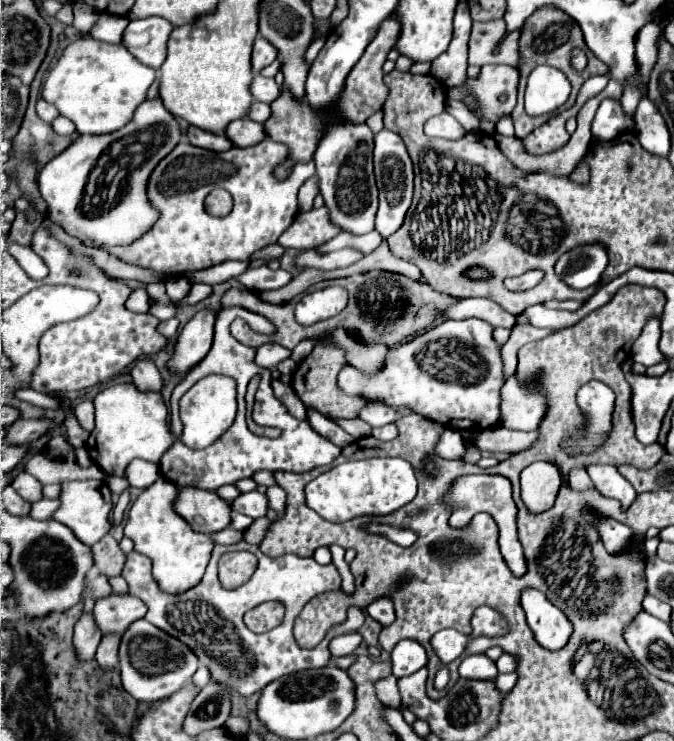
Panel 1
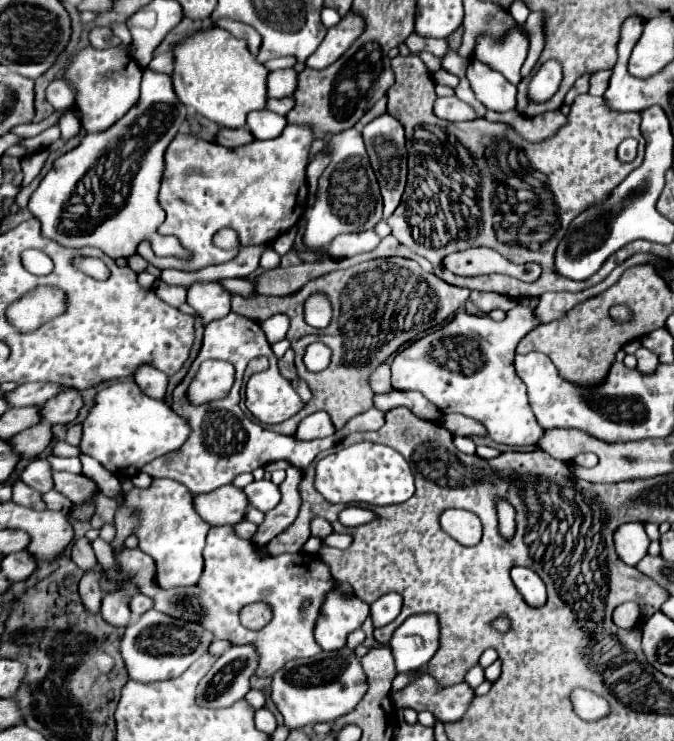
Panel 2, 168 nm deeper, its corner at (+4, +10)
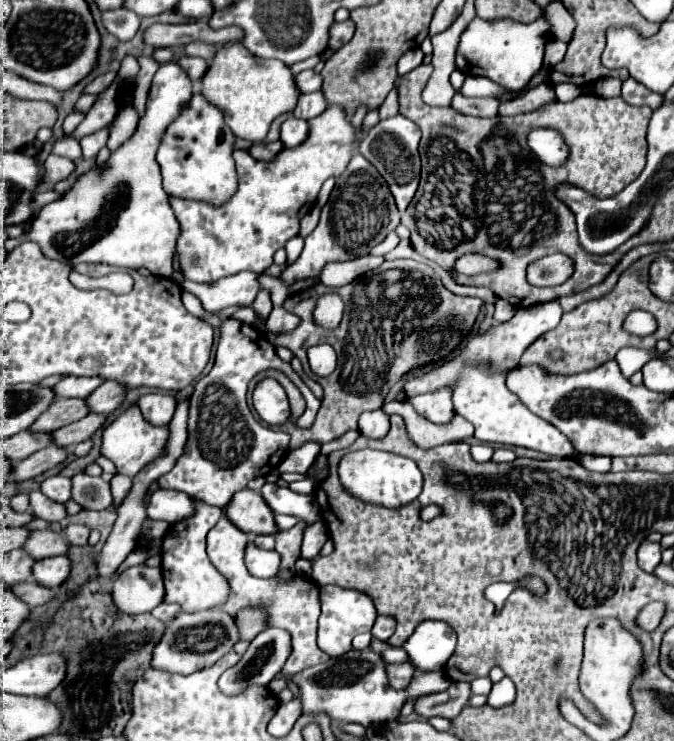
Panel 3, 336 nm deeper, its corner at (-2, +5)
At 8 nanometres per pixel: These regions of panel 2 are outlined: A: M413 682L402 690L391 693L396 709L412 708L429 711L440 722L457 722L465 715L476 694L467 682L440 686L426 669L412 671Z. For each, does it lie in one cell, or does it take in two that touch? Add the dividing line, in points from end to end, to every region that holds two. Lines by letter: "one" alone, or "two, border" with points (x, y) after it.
A: one

